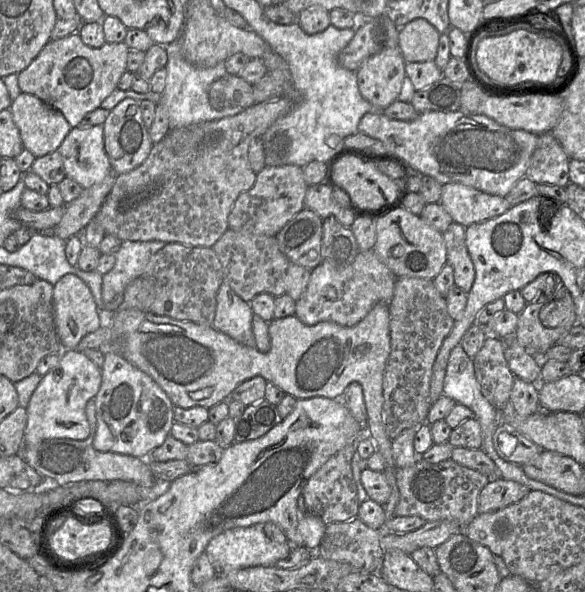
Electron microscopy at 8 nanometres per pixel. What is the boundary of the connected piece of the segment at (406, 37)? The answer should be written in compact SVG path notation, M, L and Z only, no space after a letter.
M417 18L399 29L398 48L406 63L435 61L439 37L432 24Z

